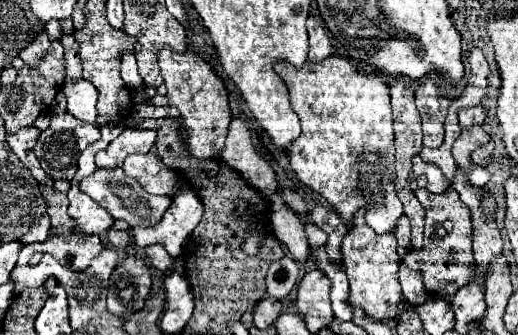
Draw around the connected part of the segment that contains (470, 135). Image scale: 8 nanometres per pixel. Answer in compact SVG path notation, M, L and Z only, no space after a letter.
M472 128L472 130L464 130L462 134L460 134L460 138L454 142L454 148L452 148L452 156L454 156L454 160L456 160L456 164L458 164L458 168L460 170L464 170L466 172L466 176L470 176L470 172L472 172L472 168L470 168L470 164L472 164L472 158L470 158L470 154L476 150L476 148L480 148L480 146L484 146L486 142L490 142L490 136L482 130L482 128Z

